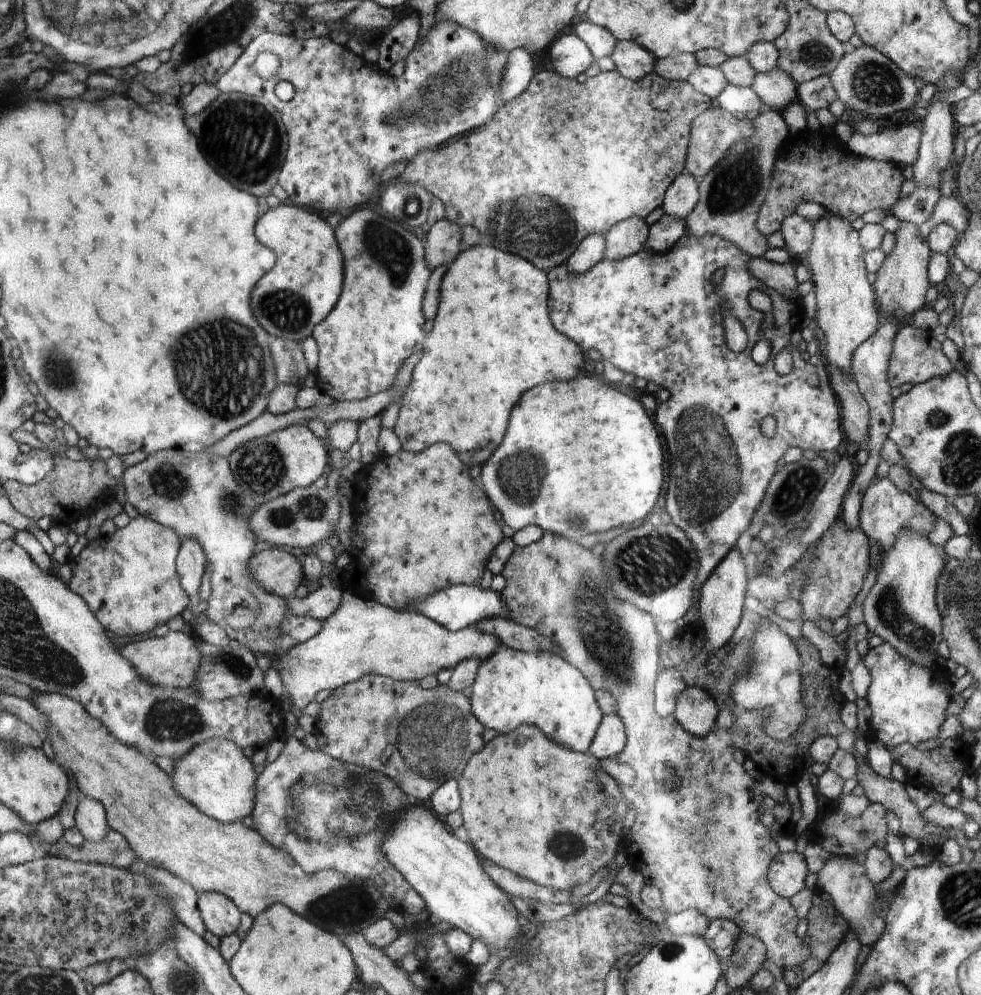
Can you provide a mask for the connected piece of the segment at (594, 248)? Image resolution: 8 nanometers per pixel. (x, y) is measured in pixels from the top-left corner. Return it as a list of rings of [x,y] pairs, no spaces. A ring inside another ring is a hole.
[[[590,235],[584,238],[564,263],[572,274],[584,274],[596,266],[605,256],[605,235]]]

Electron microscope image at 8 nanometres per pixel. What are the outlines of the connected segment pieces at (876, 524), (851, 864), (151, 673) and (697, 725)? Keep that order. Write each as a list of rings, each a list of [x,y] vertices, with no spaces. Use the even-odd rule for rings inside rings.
[[[874,477],[863,490],[859,510],[859,527],[869,540],[869,570],[881,571],[883,560],[902,529],[913,530],[917,535],[928,538],[934,530],[937,516],[926,505],[912,498],[909,491],[901,491],[889,477]]]
[[[834,856],[818,873],[817,888],[831,896],[836,910],[849,922],[850,928],[859,936],[862,945],[874,946],[886,930],[885,920],[876,912],[878,889],[869,881],[865,868],[850,856]]]
[[[189,629],[170,631],[163,637],[130,642],[122,646],[121,654],[129,659],[137,673],[147,683],[166,688],[192,687],[201,662],[201,652],[197,647],[196,635]]]
[[[690,685],[675,697],[672,715],[684,730],[703,737],[715,728],[717,714],[720,710],[705,689]]]

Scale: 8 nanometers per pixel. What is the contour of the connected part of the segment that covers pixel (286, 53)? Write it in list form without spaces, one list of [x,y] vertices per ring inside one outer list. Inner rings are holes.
[[[437,21],[424,38],[417,42],[405,58],[405,70],[401,76],[388,76],[376,65],[355,55],[345,46],[343,39],[326,37],[311,39],[296,38],[266,31],[254,38],[245,52],[215,84],[221,93],[246,93],[264,97],[281,114],[285,124],[289,145],[277,183],[286,190],[292,205],[312,206],[322,204],[327,213],[338,212],[341,208],[358,206],[368,200],[380,184],[380,174],[394,162],[412,161],[420,152],[436,148],[448,138],[466,134],[474,128],[484,126],[504,106],[499,87],[509,62],[509,52],[496,50],[475,30],[463,27],[457,22]],[[270,51],[280,59],[278,73],[271,80],[260,78],[253,70],[258,54]],[[281,80],[288,80],[294,86],[294,97],[284,102],[274,94],[274,86]]]

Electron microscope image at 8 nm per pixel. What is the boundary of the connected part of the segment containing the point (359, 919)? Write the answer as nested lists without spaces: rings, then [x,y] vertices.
[[[40,693],[40,696],[30,701],[34,702],[51,722],[47,730],[47,740],[54,747],[55,762],[66,770],[71,780],[78,783],[84,797],[90,796],[102,802],[102,806],[106,808],[108,826],[118,830],[126,838],[142,862],[172,871],[194,886],[198,894],[225,894],[236,903],[241,912],[250,916],[258,917],[273,904],[282,903],[302,915],[302,918],[310,918],[310,922],[318,922],[318,926],[334,930],[334,934],[338,936],[363,933],[374,922],[394,912],[395,900],[387,897],[374,881],[346,878],[346,875],[330,869],[320,873],[306,873],[294,860],[293,855],[284,849],[273,847],[262,838],[260,832],[244,825],[241,820],[231,823],[218,822],[196,810],[196,806],[174,794],[170,778],[164,770],[160,770],[150,758],[146,758],[141,750],[136,750],[116,738],[100,719],[94,718],[77,700],[60,693]]]

